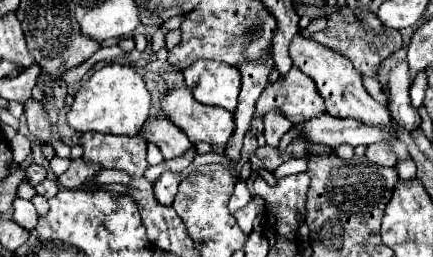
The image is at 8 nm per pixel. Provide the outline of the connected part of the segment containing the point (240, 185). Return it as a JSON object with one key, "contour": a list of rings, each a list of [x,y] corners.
{"contour":[[[237,178],[237,184],[235,184],[235,190],[233,190],[233,196],[231,196],[231,200],[229,200],[229,212],[235,214],[235,212],[237,212],[239,208],[243,208],[249,200],[251,200],[251,192],[249,192],[245,180]]]}

